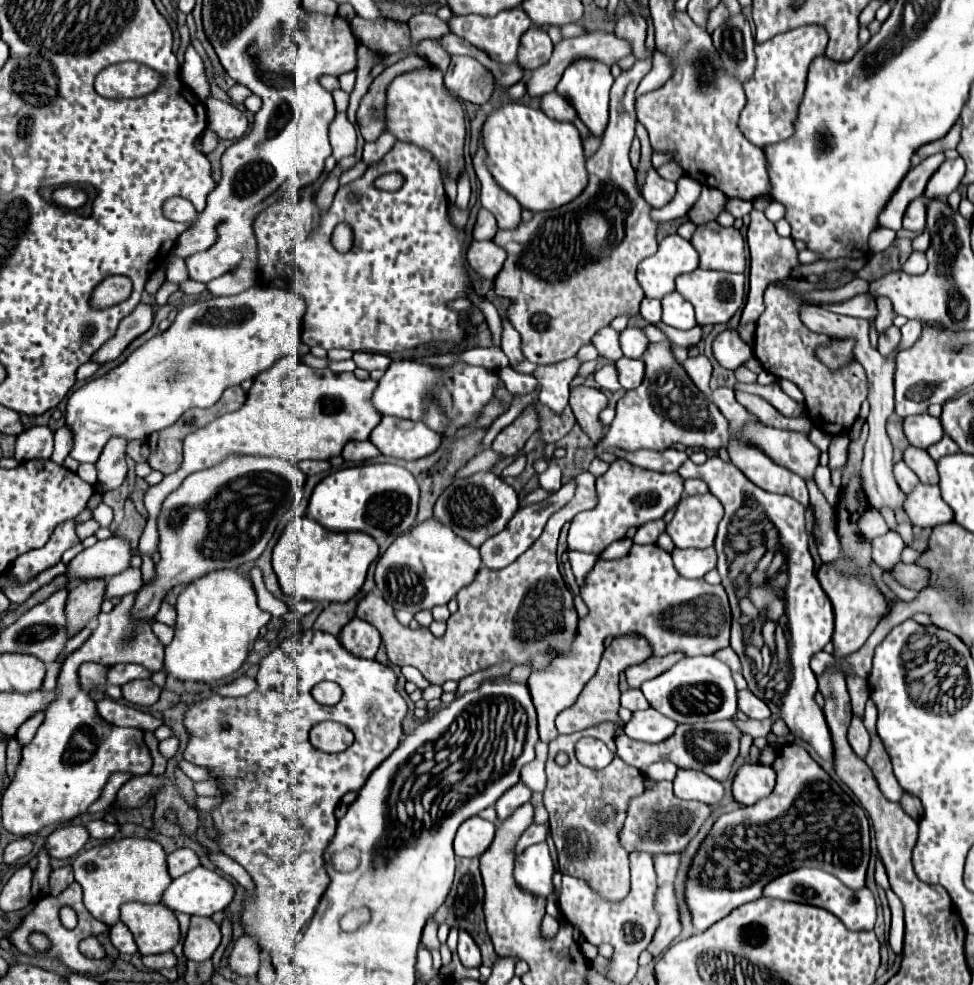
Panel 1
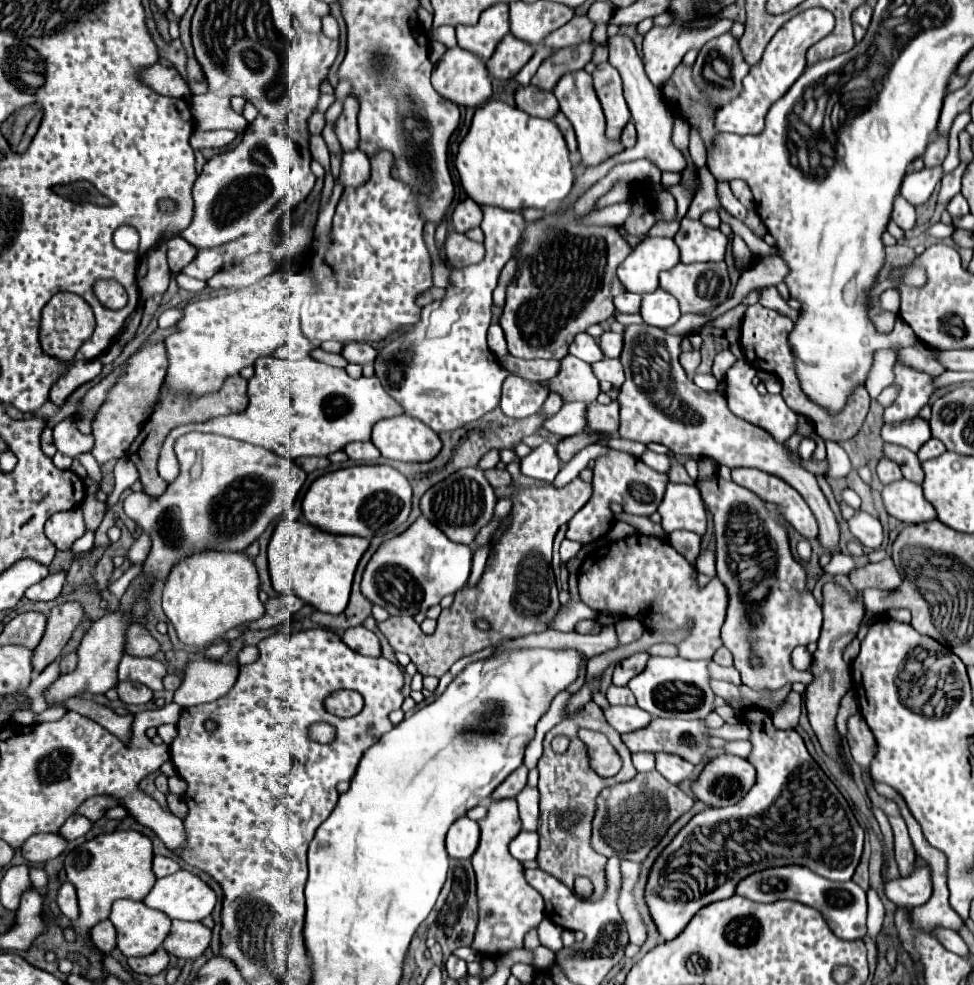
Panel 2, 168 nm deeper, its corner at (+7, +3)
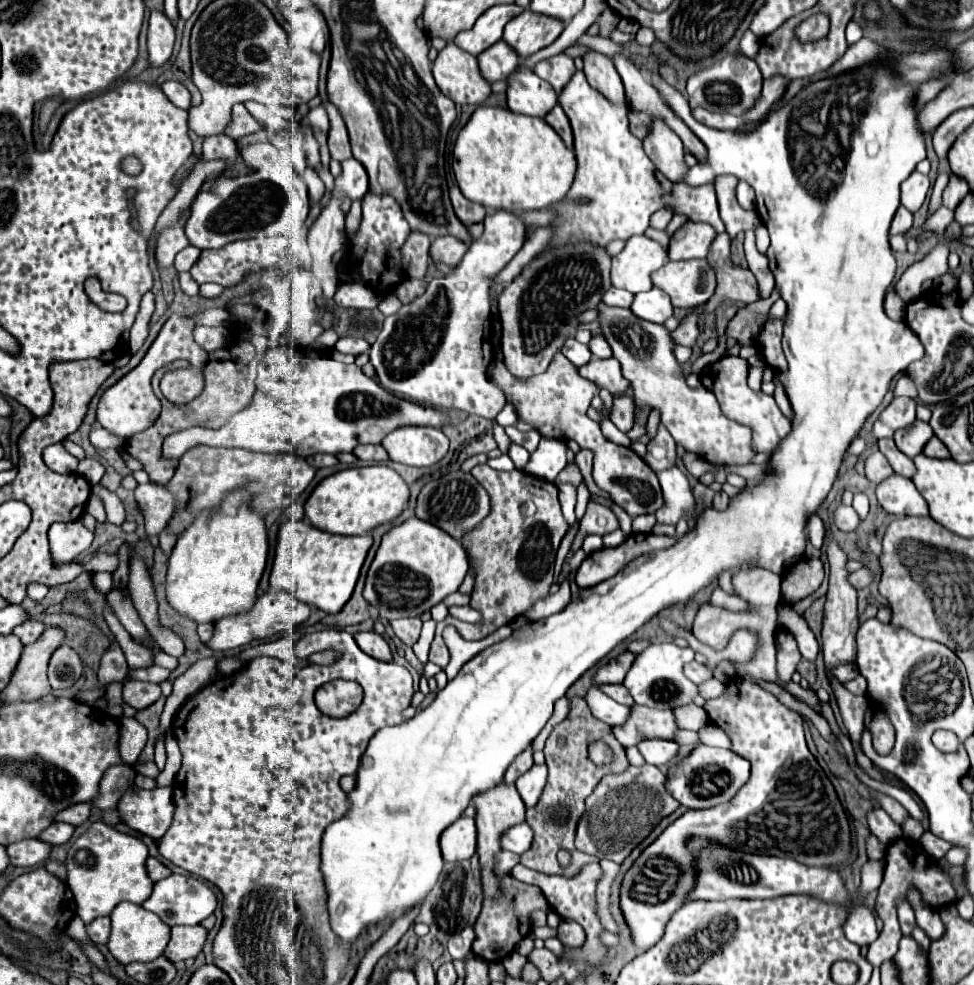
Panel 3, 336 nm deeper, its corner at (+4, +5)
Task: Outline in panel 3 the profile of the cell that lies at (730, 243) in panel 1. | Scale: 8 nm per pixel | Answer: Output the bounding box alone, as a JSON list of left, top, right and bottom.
[668,221,716,261]

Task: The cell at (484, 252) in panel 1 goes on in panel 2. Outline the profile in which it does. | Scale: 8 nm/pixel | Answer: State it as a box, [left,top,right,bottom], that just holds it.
[445,233,485,267]

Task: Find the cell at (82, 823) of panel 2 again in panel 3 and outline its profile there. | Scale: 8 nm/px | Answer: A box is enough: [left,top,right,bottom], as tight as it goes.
[38,823,74,845]

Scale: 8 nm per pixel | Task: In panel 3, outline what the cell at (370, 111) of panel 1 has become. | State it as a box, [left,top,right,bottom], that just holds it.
[324,103,352,161]

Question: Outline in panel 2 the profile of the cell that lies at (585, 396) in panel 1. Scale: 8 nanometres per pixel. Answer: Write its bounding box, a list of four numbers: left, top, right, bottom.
[587,401,619,435]

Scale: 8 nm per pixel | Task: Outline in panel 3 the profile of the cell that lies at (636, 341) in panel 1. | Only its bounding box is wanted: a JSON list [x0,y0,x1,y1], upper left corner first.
[588,335,612,359]

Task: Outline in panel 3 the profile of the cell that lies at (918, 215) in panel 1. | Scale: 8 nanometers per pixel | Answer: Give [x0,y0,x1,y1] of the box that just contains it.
[890,207,912,235]

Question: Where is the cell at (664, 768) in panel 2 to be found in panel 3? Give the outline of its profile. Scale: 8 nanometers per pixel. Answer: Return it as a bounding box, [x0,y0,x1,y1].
[638,739,678,765]

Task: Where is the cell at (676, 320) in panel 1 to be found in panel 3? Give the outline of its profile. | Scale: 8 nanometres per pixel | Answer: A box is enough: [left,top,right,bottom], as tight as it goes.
[630,287,672,323]

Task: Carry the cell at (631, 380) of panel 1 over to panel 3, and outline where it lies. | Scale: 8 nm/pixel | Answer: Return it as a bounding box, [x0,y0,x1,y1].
[578,359,630,395]

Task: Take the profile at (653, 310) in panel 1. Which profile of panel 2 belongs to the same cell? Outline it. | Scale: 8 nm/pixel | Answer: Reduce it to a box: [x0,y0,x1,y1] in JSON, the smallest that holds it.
[615,293,641,313]

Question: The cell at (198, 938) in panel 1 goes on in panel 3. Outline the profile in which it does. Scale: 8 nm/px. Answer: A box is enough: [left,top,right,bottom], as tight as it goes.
[164,925,206,961]

